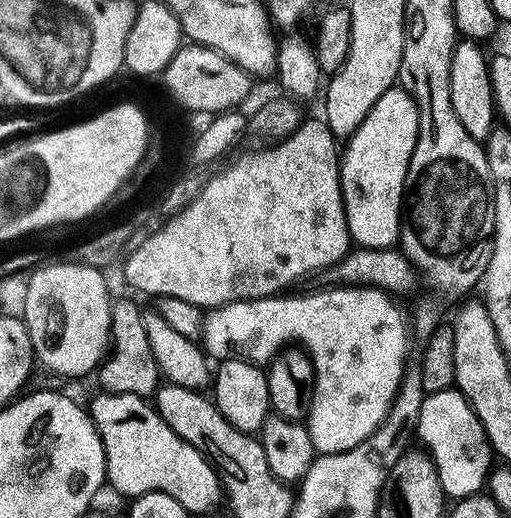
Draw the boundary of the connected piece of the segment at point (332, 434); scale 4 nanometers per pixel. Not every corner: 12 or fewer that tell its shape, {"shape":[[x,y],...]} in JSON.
{"shape":[[322,287],[218,305],[211,358],[314,364],[319,454],[388,415],[412,333],[389,292]]}

